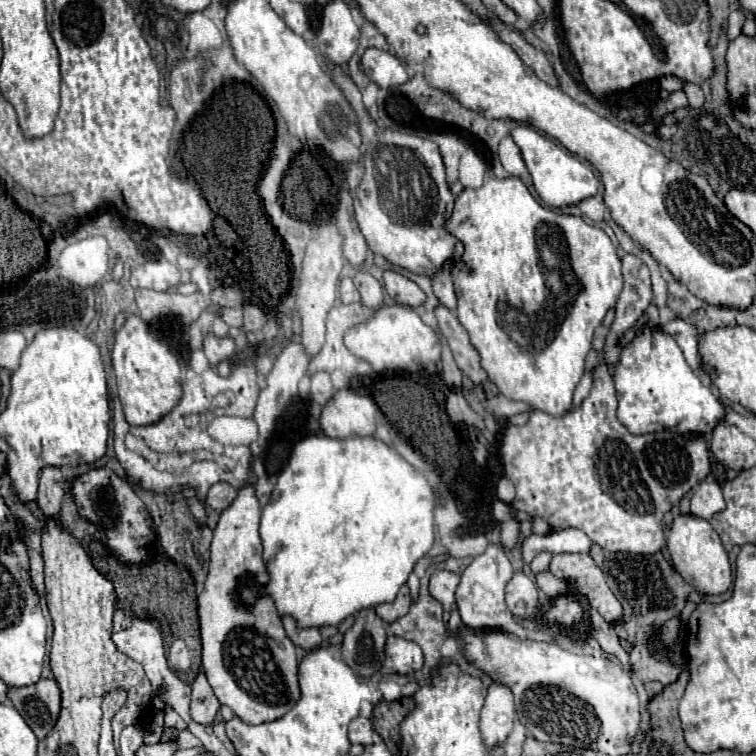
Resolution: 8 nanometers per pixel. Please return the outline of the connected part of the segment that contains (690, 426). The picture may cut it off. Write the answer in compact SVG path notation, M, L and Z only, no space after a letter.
M640 328L636 338L620 350L614 368L614 384L618 394L618 420L630 434L670 428L684 436L698 436L708 434L724 416L720 398L698 374L692 372L680 346L662 328Z

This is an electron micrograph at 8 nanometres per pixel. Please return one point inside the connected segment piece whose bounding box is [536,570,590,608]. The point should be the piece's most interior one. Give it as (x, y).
(547, 582)

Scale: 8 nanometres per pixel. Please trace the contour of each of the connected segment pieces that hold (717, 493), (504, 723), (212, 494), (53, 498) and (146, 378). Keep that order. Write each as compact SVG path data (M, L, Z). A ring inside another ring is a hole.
M702 482L696 490L696 494L692 496L692 516L710 520L722 508L724 508L724 498L722 498L720 486L716 482L712 482L712 484Z
M492 684L488 688L486 702L480 714L480 728L486 746L506 740L506 736L512 732L514 716L512 692L502 684Z
M218 482L208 490L204 506L206 506L206 524L210 530L216 528L220 514L234 502L236 494L238 494L238 490L226 482Z
M46 466L40 470L40 490L38 506L46 518L60 514L60 504L64 496L64 474L60 468Z
M130 316L116 332L112 366L128 422L160 422L162 416L170 414L182 398L178 356L154 334L154 330L140 316Z

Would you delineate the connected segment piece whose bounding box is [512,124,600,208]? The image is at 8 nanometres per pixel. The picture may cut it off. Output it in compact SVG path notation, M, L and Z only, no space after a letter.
M516 126L512 130L512 138L514 142L520 146L522 154L524 154L524 162L530 170L534 188L538 192L538 196L552 208L564 208L564 206L574 206L586 198L596 196L598 192L598 178L594 176L592 168L588 168L586 164L582 164L572 152L568 152L564 146L556 144L556 140L542 136L542 132L530 128L530 126Z

